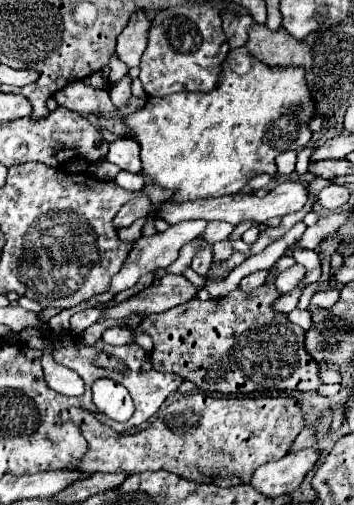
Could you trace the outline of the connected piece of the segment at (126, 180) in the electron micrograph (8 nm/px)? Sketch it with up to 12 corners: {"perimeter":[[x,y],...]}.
{"perimeter":[[121,171],[115,183],[125,189],[141,189],[145,179],[137,173]]}

